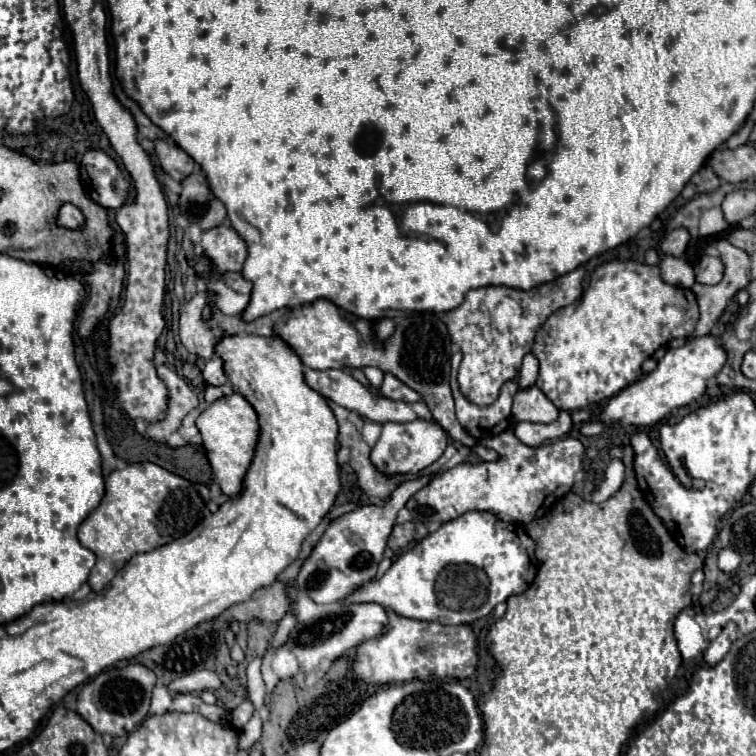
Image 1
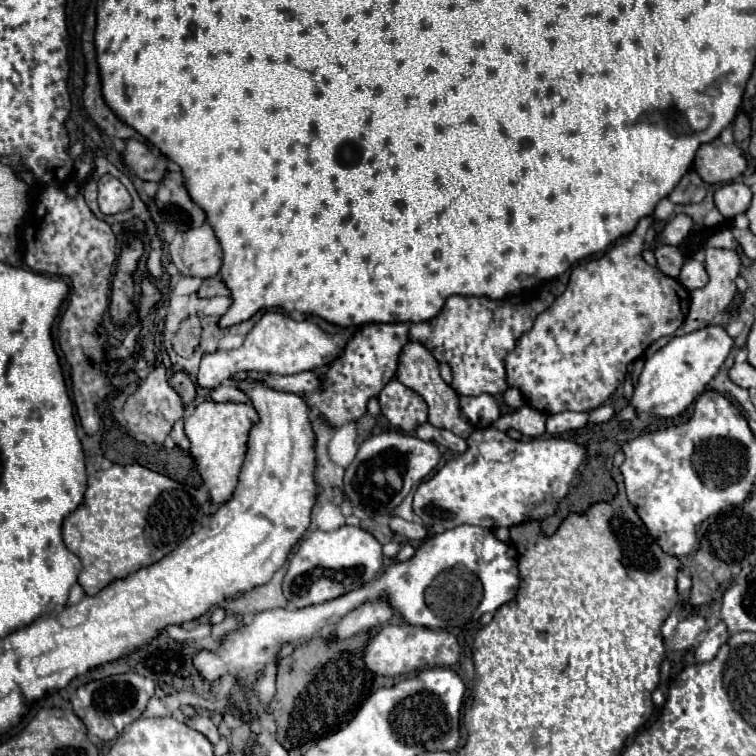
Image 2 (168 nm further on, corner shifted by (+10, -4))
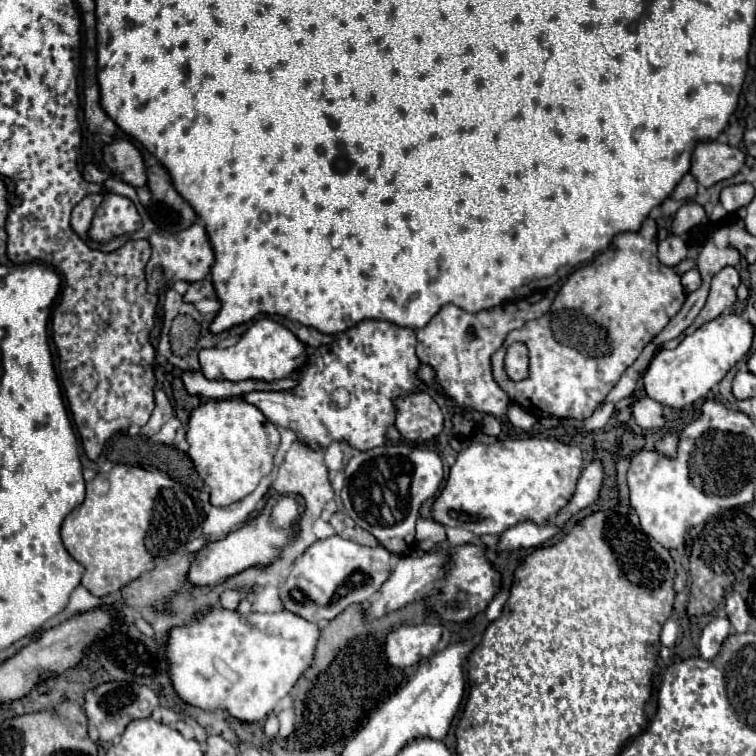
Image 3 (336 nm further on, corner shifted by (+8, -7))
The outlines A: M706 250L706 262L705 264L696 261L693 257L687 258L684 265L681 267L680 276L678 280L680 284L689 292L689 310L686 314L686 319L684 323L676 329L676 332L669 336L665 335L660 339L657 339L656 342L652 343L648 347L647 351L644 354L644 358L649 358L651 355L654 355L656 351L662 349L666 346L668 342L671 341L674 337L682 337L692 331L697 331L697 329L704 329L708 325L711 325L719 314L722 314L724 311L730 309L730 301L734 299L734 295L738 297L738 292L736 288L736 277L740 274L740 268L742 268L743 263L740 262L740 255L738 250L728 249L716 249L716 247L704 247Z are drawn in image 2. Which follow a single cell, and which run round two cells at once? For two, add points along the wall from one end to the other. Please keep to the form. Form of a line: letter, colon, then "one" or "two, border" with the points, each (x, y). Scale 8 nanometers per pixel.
A: two, border (705, 264), (707, 282), (703, 286), (689, 292)

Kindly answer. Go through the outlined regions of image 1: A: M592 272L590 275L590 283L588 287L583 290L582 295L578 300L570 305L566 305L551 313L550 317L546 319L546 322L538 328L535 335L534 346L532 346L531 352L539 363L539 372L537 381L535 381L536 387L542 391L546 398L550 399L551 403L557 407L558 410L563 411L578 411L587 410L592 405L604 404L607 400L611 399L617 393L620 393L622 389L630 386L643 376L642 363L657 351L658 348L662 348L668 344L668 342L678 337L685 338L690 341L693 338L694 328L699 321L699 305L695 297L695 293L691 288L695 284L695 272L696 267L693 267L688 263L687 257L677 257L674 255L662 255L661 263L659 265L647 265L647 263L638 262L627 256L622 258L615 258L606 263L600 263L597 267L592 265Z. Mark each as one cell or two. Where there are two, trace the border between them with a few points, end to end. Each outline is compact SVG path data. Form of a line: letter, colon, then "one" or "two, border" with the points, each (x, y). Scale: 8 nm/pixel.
A: two, border (659, 265), (660, 276), (666, 282), (690, 289)

